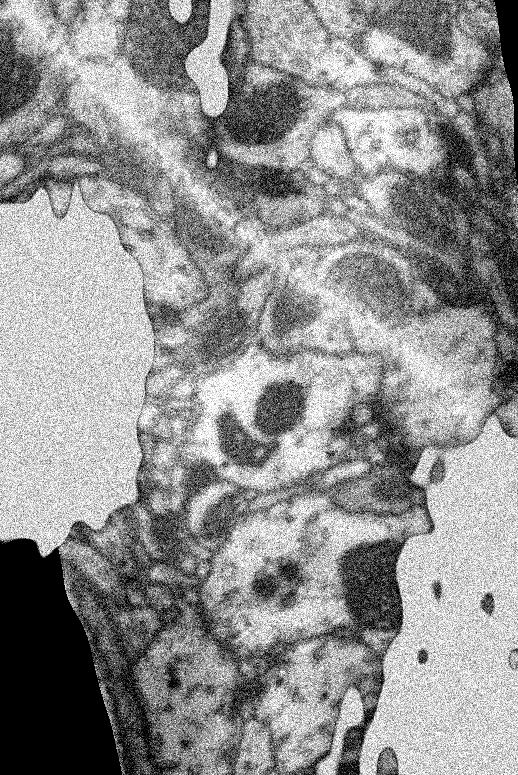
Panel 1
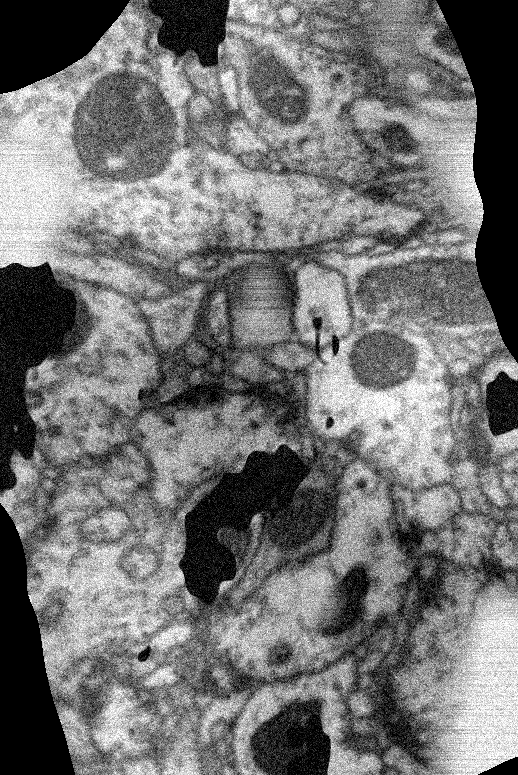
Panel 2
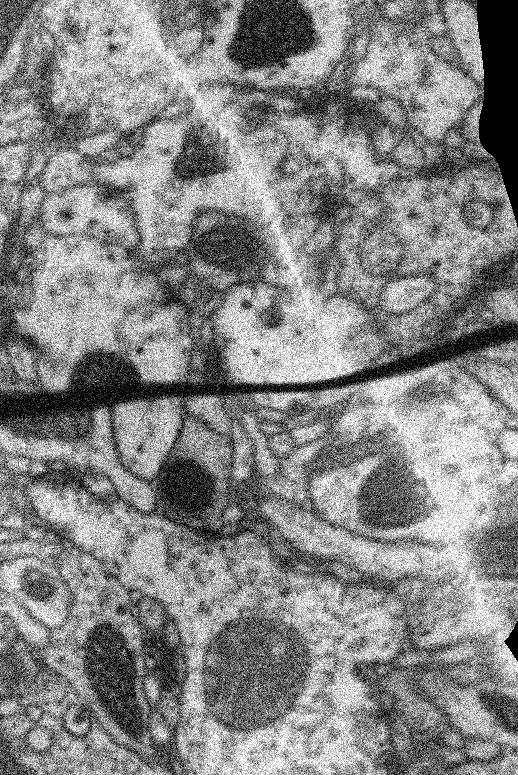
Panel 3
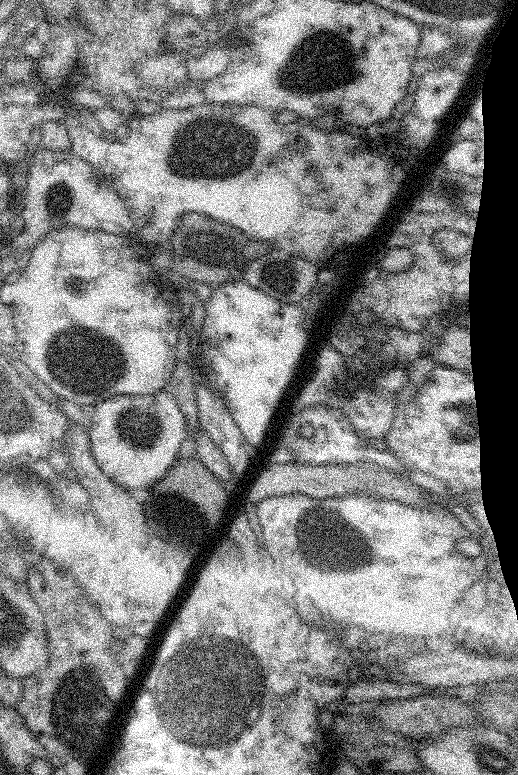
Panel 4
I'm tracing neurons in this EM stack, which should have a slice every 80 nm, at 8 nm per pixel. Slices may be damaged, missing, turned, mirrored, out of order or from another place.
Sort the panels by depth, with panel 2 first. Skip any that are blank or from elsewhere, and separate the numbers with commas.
2, 3, 4, 1

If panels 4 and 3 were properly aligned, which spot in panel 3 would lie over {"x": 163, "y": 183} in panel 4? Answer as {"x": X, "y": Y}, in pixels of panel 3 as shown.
{"x": 172, "y": 187}

